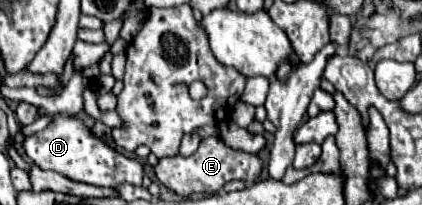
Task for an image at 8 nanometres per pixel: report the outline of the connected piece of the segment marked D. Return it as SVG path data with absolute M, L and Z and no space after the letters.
M55 115L53 121L39 133L25 137L25 155L43 171L57 171L71 181L89 183L97 187L119 187L121 183L141 185L143 167L137 159L129 159L109 147L103 139L95 137L89 127L71 115Z

